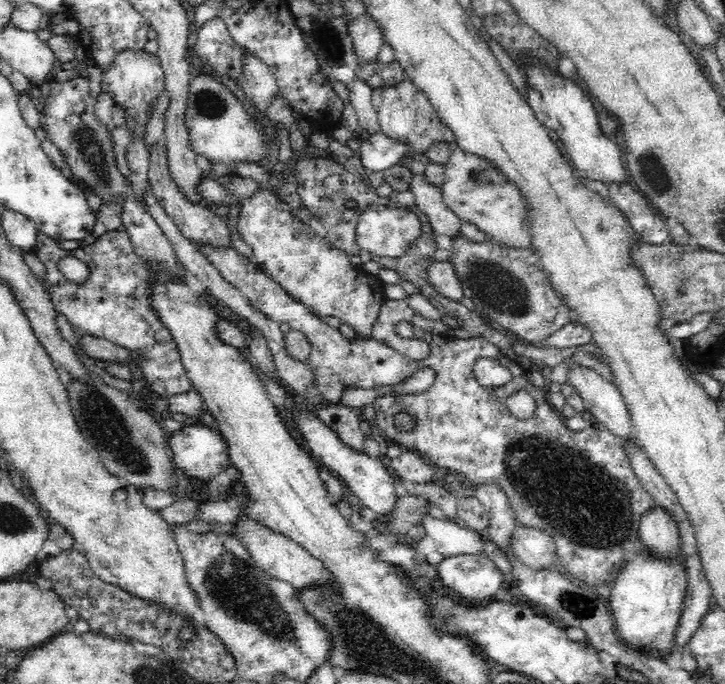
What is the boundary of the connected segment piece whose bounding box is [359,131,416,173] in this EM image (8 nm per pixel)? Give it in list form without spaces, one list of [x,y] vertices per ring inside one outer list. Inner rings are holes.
[[[382,131],[370,133],[369,139],[361,142],[359,150],[364,172],[378,173],[398,164],[406,152],[416,154],[408,145],[388,138]]]

